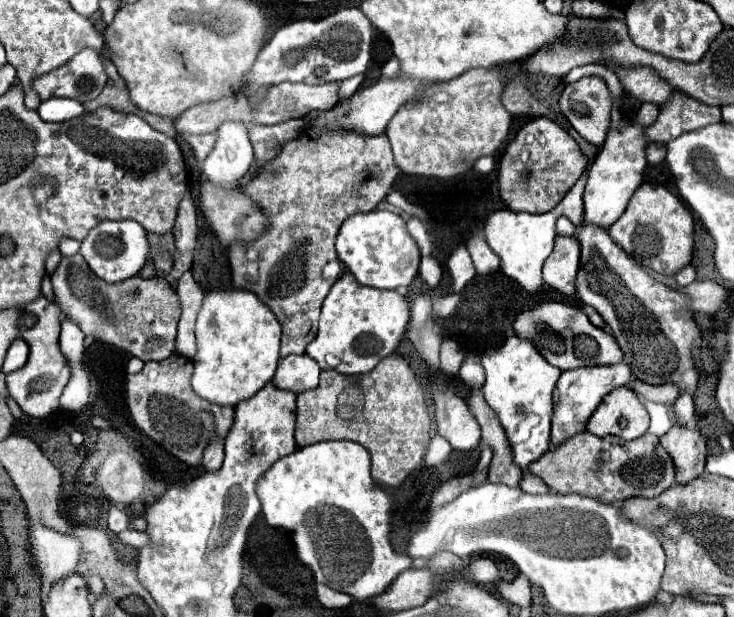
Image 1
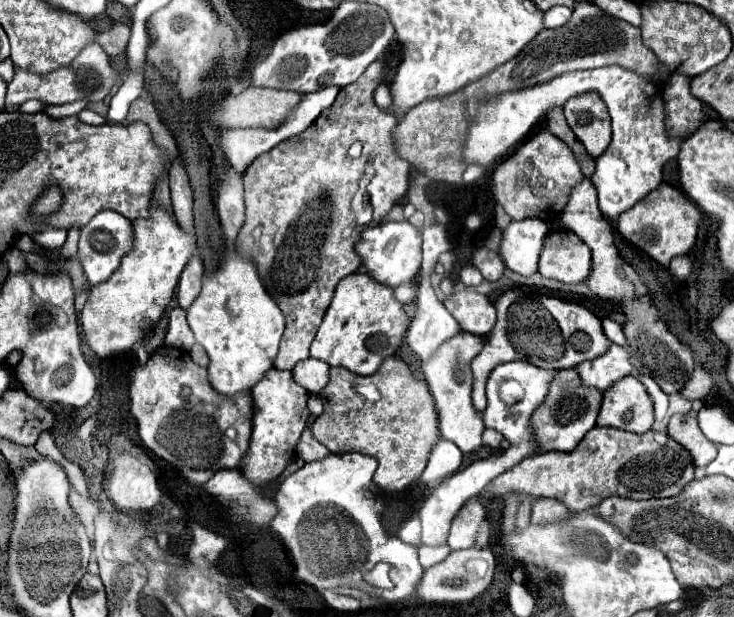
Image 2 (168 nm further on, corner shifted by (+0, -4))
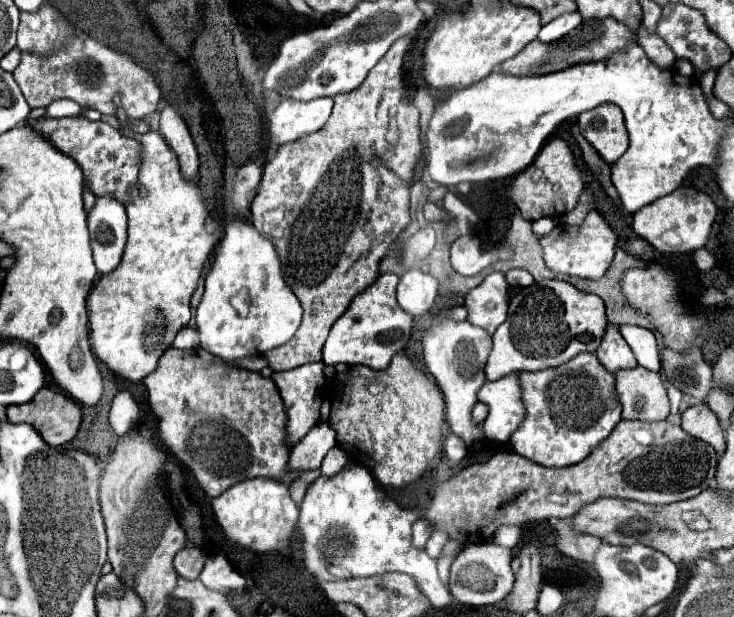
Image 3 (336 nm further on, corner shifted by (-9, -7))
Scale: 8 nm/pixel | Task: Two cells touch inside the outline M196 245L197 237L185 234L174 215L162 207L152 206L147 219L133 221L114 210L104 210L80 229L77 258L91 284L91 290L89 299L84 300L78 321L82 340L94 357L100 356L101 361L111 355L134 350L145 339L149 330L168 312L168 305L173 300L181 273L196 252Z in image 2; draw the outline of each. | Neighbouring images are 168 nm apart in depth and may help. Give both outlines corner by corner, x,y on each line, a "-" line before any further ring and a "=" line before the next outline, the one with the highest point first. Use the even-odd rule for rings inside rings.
150,207
147,219
133,220
134,247
108,281
91,286
89,299
84,300
78,316
80,332
94,357
99,360
134,350
162,315
168,305
182,271
196,252
197,237
185,234
174,215
162,207
=
104,210
96,214
86,226
80,229
77,258
83,266
84,275
91,286
108,281
122,262
122,257
134,247
134,227
132,221
114,210

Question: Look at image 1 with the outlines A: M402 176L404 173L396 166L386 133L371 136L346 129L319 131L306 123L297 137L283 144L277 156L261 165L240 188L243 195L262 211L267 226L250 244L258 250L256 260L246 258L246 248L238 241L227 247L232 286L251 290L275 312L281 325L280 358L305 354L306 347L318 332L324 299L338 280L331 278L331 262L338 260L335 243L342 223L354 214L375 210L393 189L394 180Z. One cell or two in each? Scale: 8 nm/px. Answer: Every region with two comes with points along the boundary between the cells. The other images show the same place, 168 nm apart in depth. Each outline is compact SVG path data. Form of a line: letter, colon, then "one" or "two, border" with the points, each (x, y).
A: one

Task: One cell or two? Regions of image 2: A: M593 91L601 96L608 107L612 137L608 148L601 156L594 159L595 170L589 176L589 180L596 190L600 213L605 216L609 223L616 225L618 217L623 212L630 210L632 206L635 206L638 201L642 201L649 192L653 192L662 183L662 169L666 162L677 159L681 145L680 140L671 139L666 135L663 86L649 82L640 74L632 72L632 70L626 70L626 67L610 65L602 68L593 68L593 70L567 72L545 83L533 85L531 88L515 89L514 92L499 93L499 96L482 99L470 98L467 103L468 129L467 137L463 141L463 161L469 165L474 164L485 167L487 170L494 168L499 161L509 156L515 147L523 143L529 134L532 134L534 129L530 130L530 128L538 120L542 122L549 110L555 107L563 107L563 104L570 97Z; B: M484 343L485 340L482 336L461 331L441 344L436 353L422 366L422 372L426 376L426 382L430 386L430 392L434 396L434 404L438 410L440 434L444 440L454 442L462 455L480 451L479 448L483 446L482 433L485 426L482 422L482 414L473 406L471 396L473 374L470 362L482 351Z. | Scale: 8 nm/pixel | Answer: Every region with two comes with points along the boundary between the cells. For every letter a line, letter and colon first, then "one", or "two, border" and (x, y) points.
A: one
B: one

